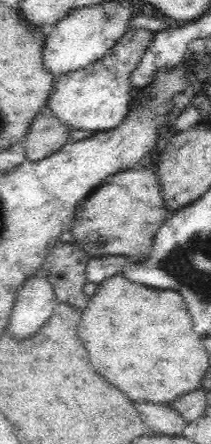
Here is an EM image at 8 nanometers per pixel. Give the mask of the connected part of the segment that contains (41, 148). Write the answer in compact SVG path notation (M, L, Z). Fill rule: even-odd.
M51 111L47 115L41 112L33 119L22 141L26 159L44 160L70 142L69 136L69 125L61 123Z

